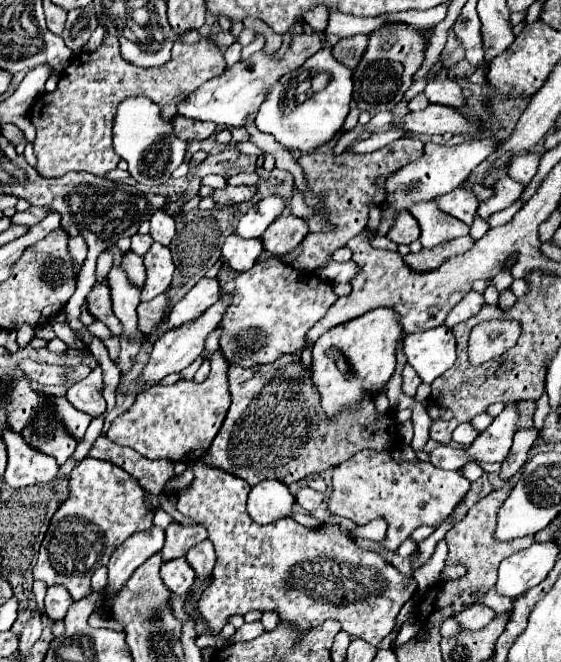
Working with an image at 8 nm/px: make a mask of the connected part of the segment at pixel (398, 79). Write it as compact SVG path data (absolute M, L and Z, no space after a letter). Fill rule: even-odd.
M387 23L385 27L379 27L369 35L369 47L361 59L361 63L355 69L355 91L353 101L361 111L381 111L391 109L397 99L403 99L403 93L411 85L413 73L419 69L423 61L423 53L427 47L427 37L423 35L423 29L407 23ZM401 63L403 71L397 73L395 67Z

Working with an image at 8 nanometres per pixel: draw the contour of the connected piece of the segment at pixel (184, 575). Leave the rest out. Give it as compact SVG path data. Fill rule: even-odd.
M177 557L177 559L171 559L161 565L161 579L175 595L183 597L193 585L195 573L191 571L185 557Z

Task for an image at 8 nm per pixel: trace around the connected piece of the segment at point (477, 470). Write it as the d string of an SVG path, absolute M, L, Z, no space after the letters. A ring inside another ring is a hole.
M471 461L471 463L467 463L467 465L463 467L463 475L465 475L469 481L477 481L483 473L485 473L483 467L481 467L479 463L475 463L475 461Z

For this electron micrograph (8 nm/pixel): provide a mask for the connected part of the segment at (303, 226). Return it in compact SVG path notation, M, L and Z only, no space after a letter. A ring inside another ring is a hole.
M291 213L279 215L263 233L263 247L273 255L283 255L295 249L309 233L307 221Z

